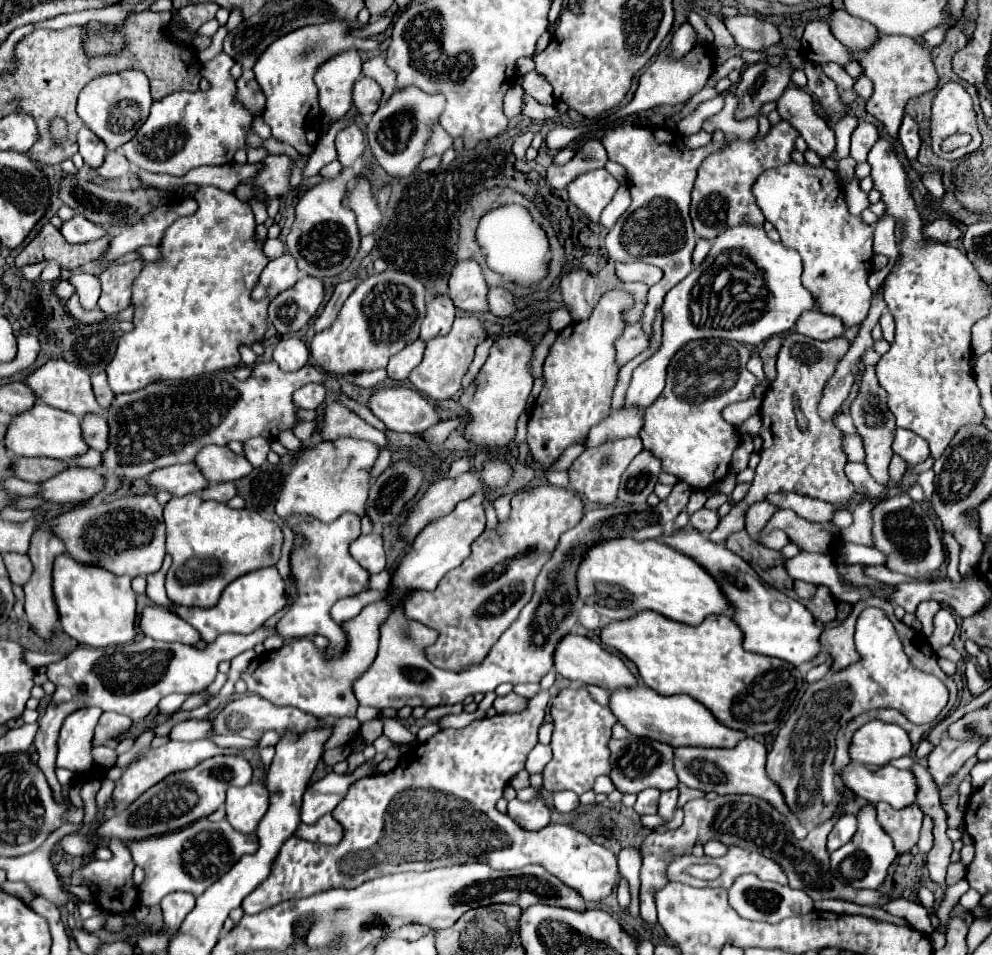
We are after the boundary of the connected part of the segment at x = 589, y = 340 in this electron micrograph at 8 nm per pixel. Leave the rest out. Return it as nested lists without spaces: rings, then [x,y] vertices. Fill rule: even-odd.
[[[618,288],[606,292],[596,304],[590,320],[566,326],[550,346],[544,362],[544,388],[530,414],[526,438],[534,462],[542,468],[552,466],[568,446],[582,442],[592,426],[610,416],[610,400],[620,370],[616,364],[614,342],[620,338],[620,332],[624,332],[624,314],[632,306],[632,294]]]

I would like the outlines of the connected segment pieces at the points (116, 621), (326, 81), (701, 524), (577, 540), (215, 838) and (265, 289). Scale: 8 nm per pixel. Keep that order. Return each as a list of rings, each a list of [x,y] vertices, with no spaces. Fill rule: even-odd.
[[[66,554],[54,562],[54,598],[60,612],[62,630],[92,648],[116,646],[132,642],[136,630],[136,594],[132,590],[132,578],[118,578],[98,566],[86,566],[76,560],[68,560]]]
[[[356,50],[340,52],[326,60],[314,74],[318,86],[318,102],[322,110],[322,134],[326,128],[344,118],[352,108],[352,84],[362,74],[362,58]]]
[[[702,508],[690,516],[690,526],[700,534],[710,534],[718,526],[718,522],[720,522],[718,514],[708,508]]]
[[[678,482],[672,494],[660,500],[658,506],[648,504],[610,504],[596,510],[590,510],[582,516],[582,520],[560,536],[552,558],[544,564],[542,572],[536,578],[536,588],[532,600],[522,608],[516,622],[498,638],[492,646],[492,652],[484,658],[482,664],[466,668],[464,672],[448,672],[440,670],[426,658],[426,648],[435,643],[438,632],[426,628],[420,622],[406,620],[404,606],[396,606],[390,618],[380,628],[380,650],[374,664],[364,672],[364,676],[354,684],[354,694],[360,704],[371,706],[376,710],[382,708],[402,708],[402,706],[442,706],[462,702],[466,696],[476,692],[492,692],[502,682],[522,684],[522,682],[540,682],[540,678],[554,666],[552,656],[558,640],[564,634],[570,634],[578,622],[578,608],[582,600],[578,598],[576,574],[578,566],[596,544],[614,540],[614,538],[632,538],[632,540],[660,540],[674,518],[688,504],[692,488],[688,484]],[[536,616],[540,616],[540,626],[536,624]]]
[[[200,818],[182,830],[130,842],[128,848],[132,852],[134,862],[146,872],[144,882],[140,884],[140,904],[156,906],[170,892],[190,892],[194,896],[200,896],[210,884],[224,876],[244,854],[256,852],[258,838],[256,834],[242,834],[234,830],[226,820],[210,822],[208,818]]]
[[[284,252],[284,256],[270,260],[268,266],[262,270],[260,284],[254,288],[252,296],[256,300],[260,300],[264,296],[268,296],[272,300],[278,292],[294,286],[296,280],[298,280],[296,260],[292,260],[292,254]]]

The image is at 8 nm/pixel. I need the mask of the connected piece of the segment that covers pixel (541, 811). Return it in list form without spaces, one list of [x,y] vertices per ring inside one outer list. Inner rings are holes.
[[[534,800],[528,804],[522,804],[522,816],[516,818],[516,824],[524,830],[542,830],[550,822],[550,810],[542,800]]]

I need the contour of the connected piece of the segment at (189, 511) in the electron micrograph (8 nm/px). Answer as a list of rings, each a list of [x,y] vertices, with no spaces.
[[[198,494],[176,496],[164,506],[166,522],[166,550],[172,556],[172,566],[166,574],[166,592],[176,606],[198,606],[212,608],[218,604],[222,590],[236,578],[266,566],[276,566],[284,534],[276,522],[264,520],[252,510],[234,510],[216,500],[202,500]]]

